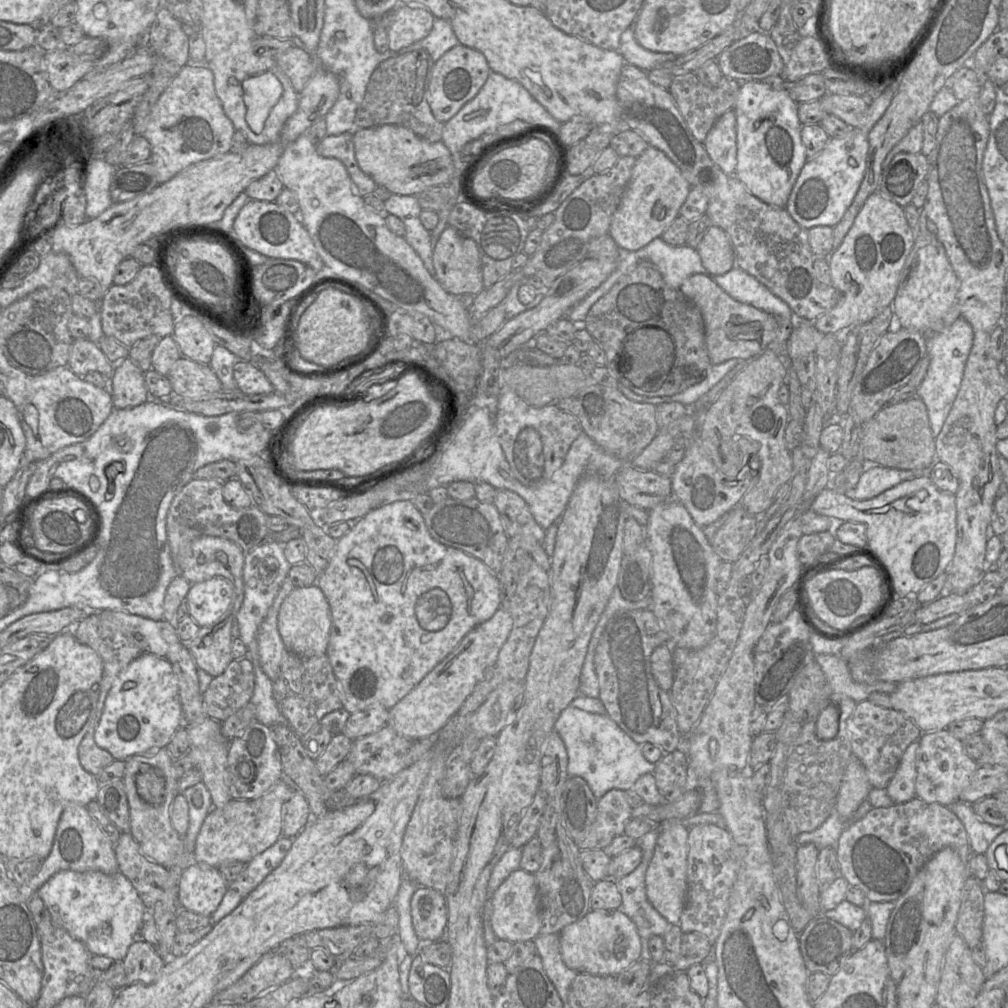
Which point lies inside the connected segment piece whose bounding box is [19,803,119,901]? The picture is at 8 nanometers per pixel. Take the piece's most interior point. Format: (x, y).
(79, 844)

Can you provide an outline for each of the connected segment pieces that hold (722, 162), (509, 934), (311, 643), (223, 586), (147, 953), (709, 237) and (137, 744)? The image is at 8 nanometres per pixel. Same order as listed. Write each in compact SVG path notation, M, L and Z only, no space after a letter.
M734 109L726 111L712 126L703 142L711 160L727 175L735 174L737 159L736 115Z
M523 869L512 872L492 896L491 926L497 939L511 943L534 940L540 933L540 898L535 875Z
M318 585L294 587L278 613L278 632L286 649L301 657L326 654L332 619L329 603Z
M222 577L191 584L186 596L188 614L199 627L214 624L227 612L232 601L232 586Z
M137 938L130 945L123 963L128 985L151 984L161 974L166 960L147 941Z
M711 225L696 248L702 265L714 275L723 275L735 264L735 253L727 233Z
M142 653L118 675L109 690L95 742L115 760L126 762L150 748L166 747L182 724L179 686L171 663L166 658Z

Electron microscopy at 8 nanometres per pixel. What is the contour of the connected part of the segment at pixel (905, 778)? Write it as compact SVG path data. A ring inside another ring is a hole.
M912 742L904 751L895 774L885 788L894 804L907 802L914 798L916 770L916 754L919 742Z

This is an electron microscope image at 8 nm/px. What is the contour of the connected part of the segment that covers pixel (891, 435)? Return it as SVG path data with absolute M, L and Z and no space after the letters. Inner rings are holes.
M918 396L894 405L885 405L861 430L862 456L882 467L900 470L927 468L937 460L935 439L929 423L926 405Z

